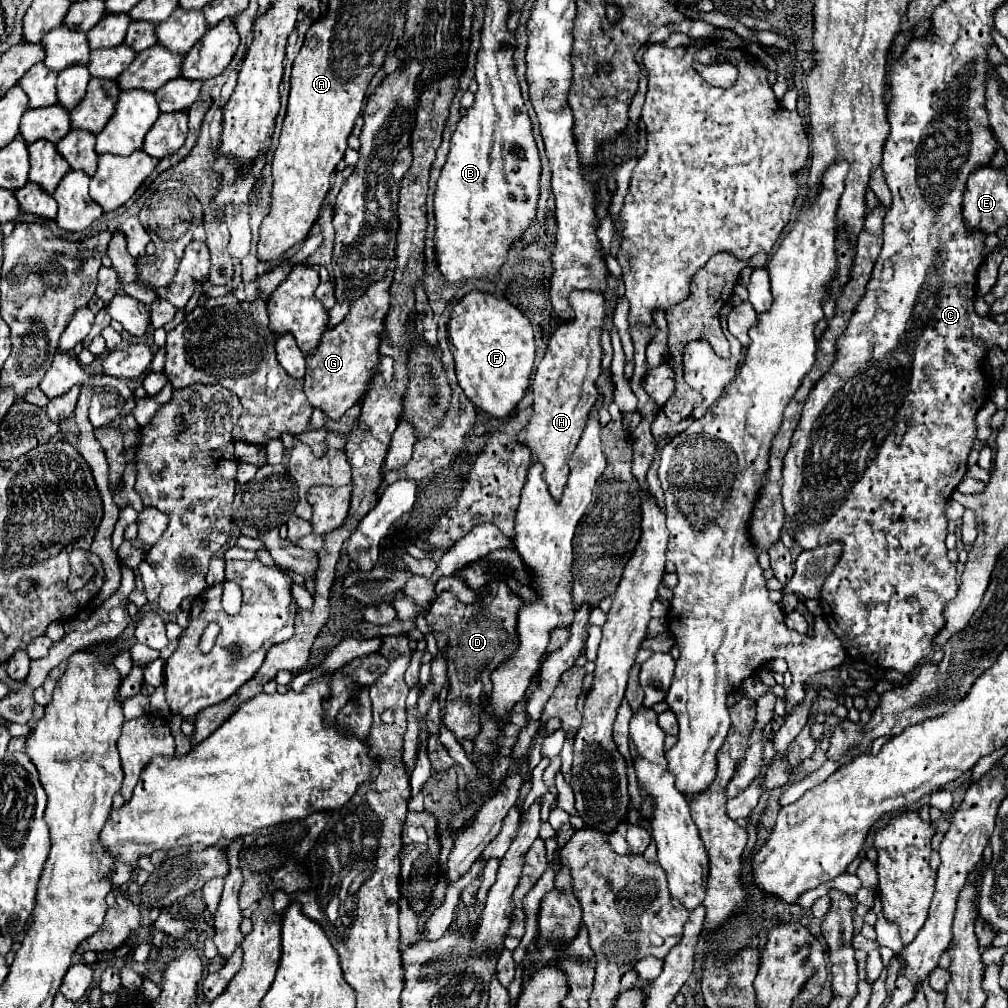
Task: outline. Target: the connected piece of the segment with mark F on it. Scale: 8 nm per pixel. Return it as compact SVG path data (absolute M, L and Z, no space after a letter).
M473 288L453 306L447 330L449 330L449 342L451 342L451 352L455 360L457 380L465 396L471 398L471 402L477 408L497 418L507 416L521 402L521 398L529 388L529 376L535 360L535 338L533 338L529 318L513 304L509 304L505 298L495 298L483 290Z

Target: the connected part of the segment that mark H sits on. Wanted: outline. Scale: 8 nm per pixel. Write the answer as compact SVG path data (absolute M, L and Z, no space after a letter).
M573 290L569 296L569 304L575 310L575 318L569 324L559 326L553 336L549 338L547 351L543 360L537 366L537 374L531 380L531 390L533 390L533 416L529 420L529 424L519 432L517 442L527 446L531 450L531 462L541 462L543 464L543 480L547 480L549 492L551 496L559 502L563 488L567 484L569 478L569 458L573 454L573 450L577 448L577 442L583 434L585 422L587 422L587 414L589 408L595 404L597 400L597 380L601 376L601 356L603 356L603 348L601 348L601 330L603 330L603 322L607 316L607 298L603 292L593 292L593 290Z

